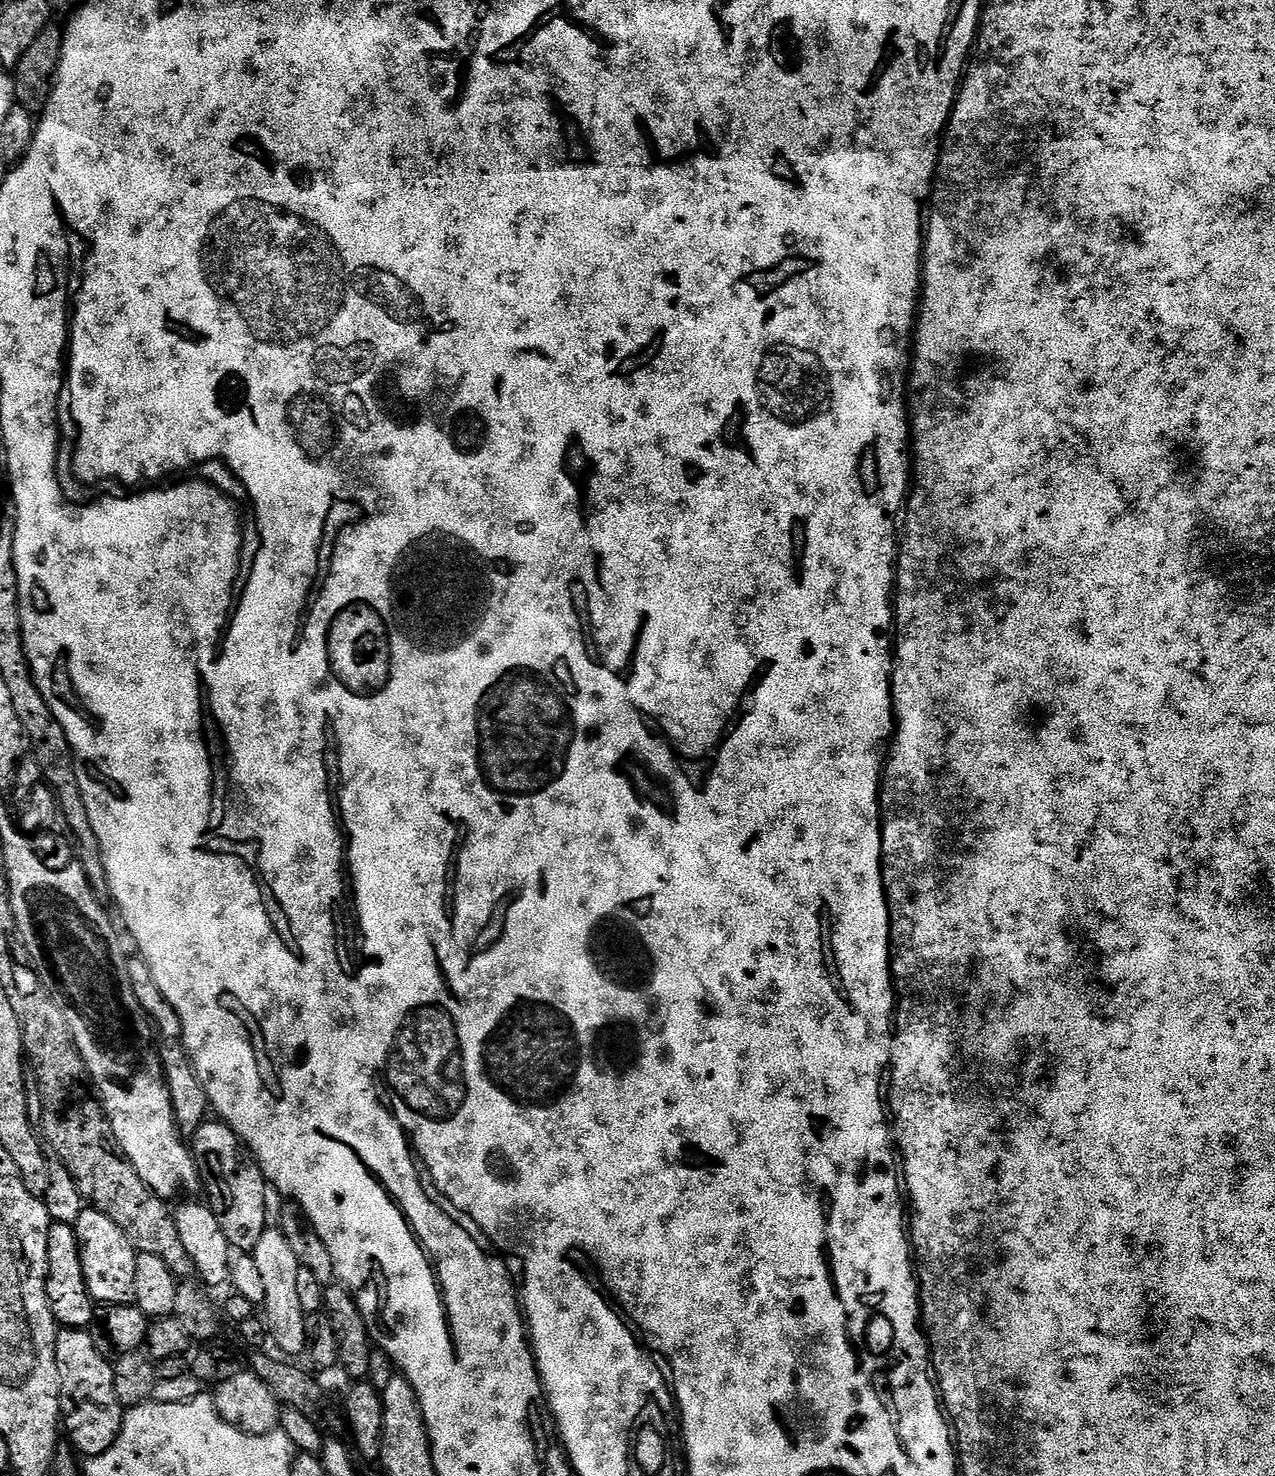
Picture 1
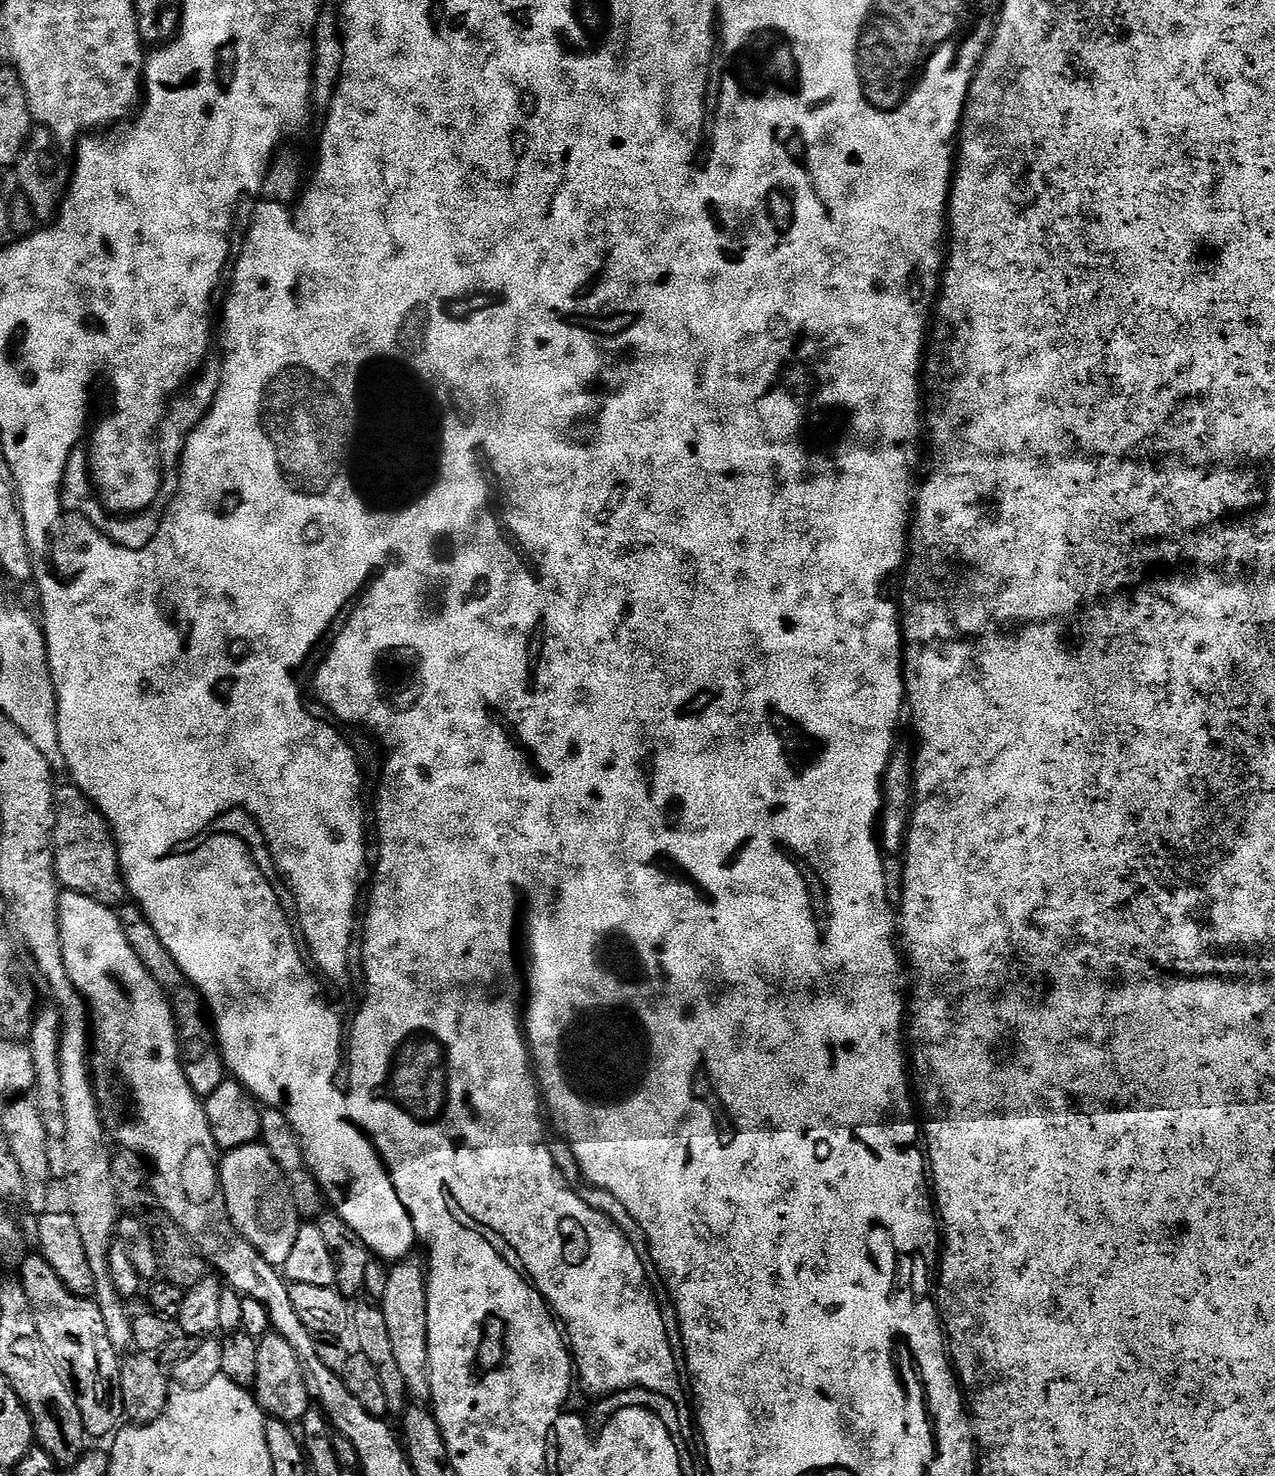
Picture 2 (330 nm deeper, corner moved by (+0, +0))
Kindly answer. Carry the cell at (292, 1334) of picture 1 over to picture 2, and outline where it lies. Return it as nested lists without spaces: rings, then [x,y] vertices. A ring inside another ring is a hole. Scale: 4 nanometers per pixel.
[[[262,1142],[238,1146],[224,1152],[218,1164],[220,1187],[224,1189],[226,1206],[234,1226],[266,1258],[266,1262],[282,1266],[290,1258],[290,1249],[300,1229],[302,1218],[296,1212],[284,1171],[274,1162],[274,1154]]]

